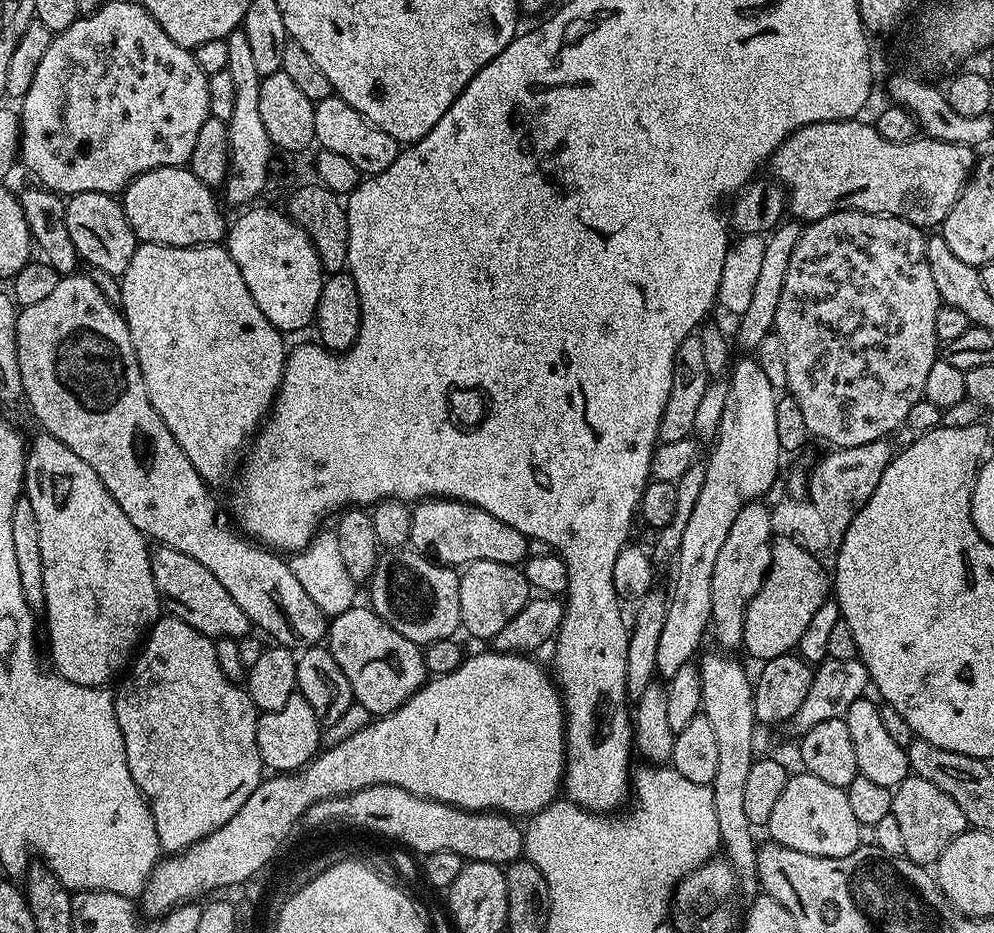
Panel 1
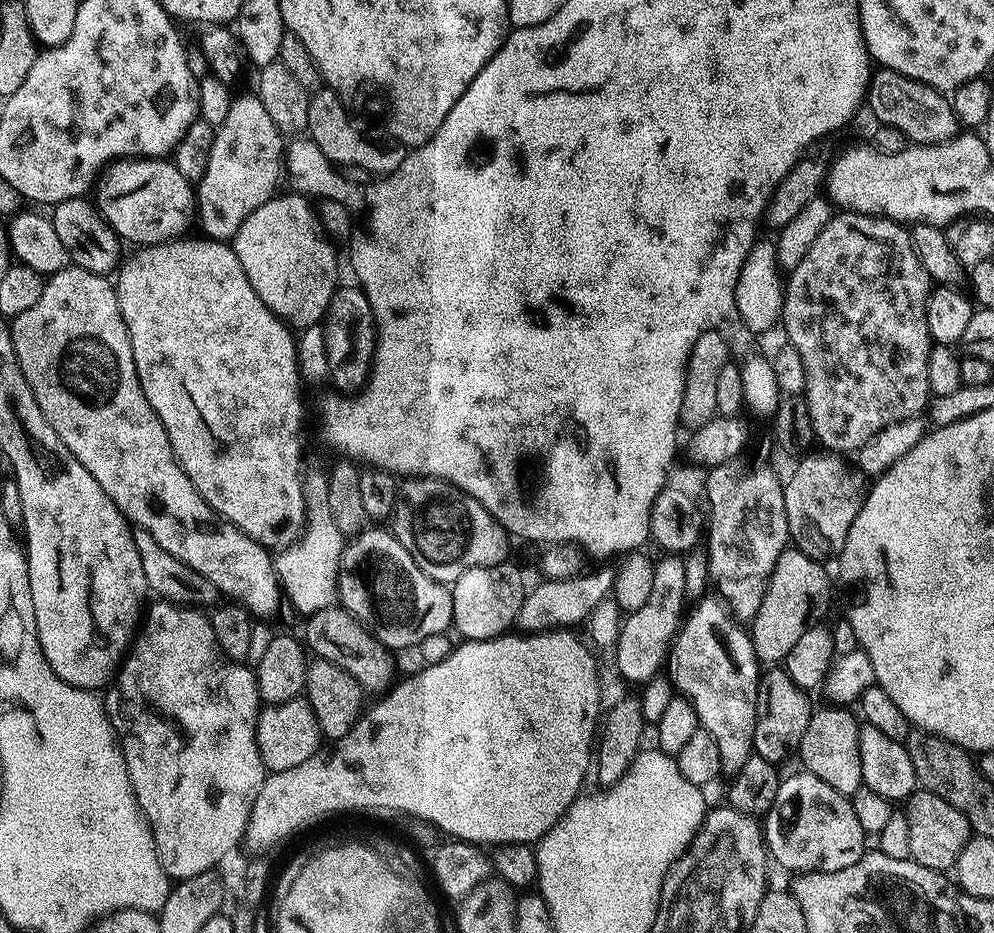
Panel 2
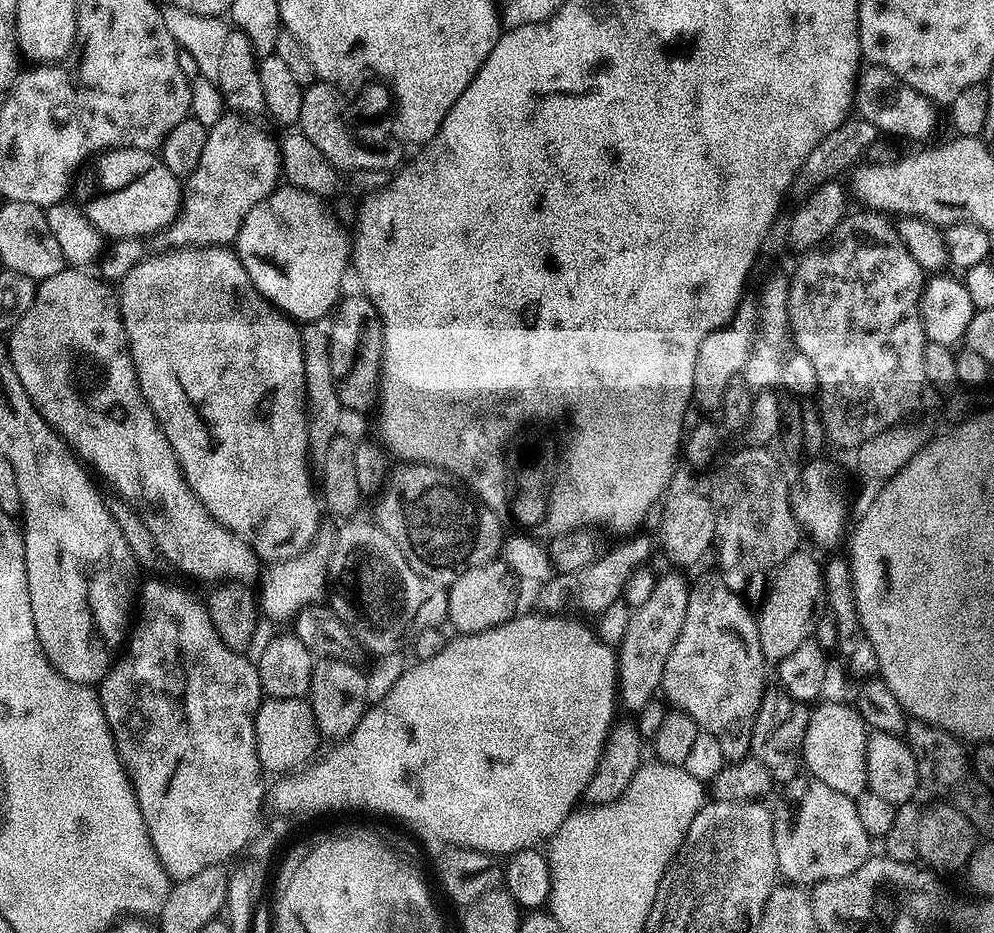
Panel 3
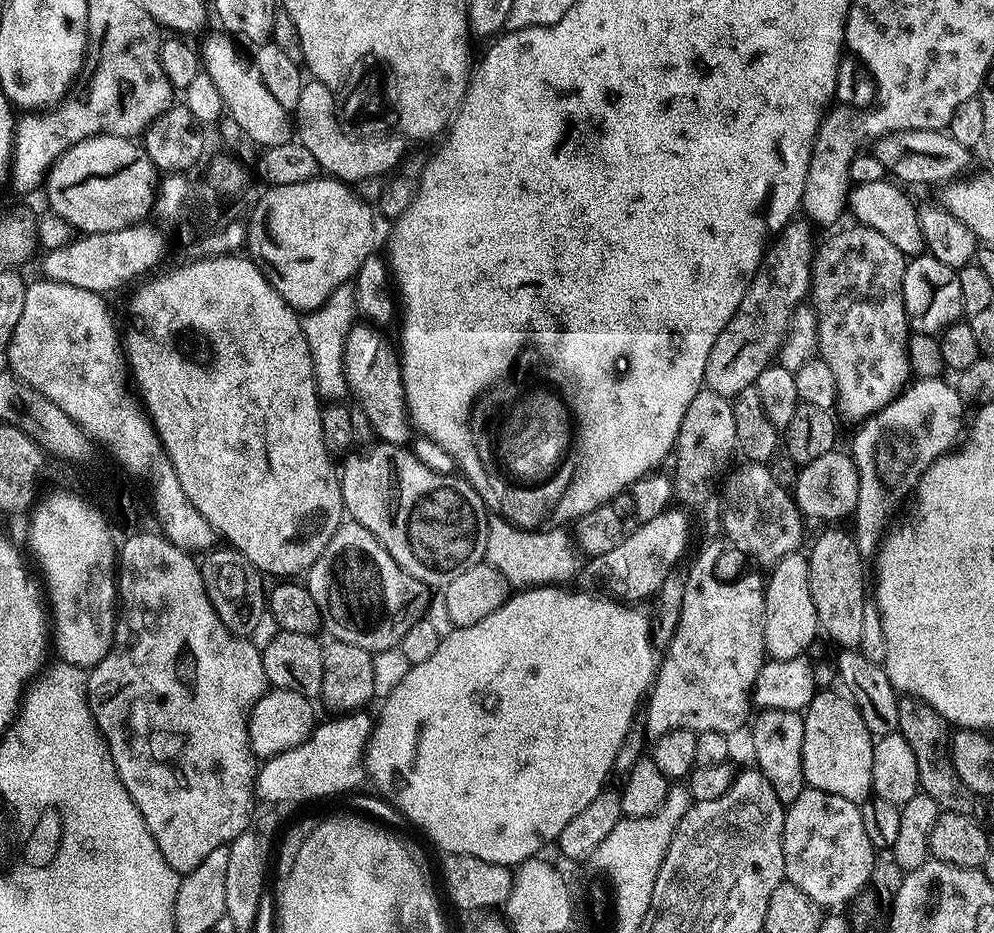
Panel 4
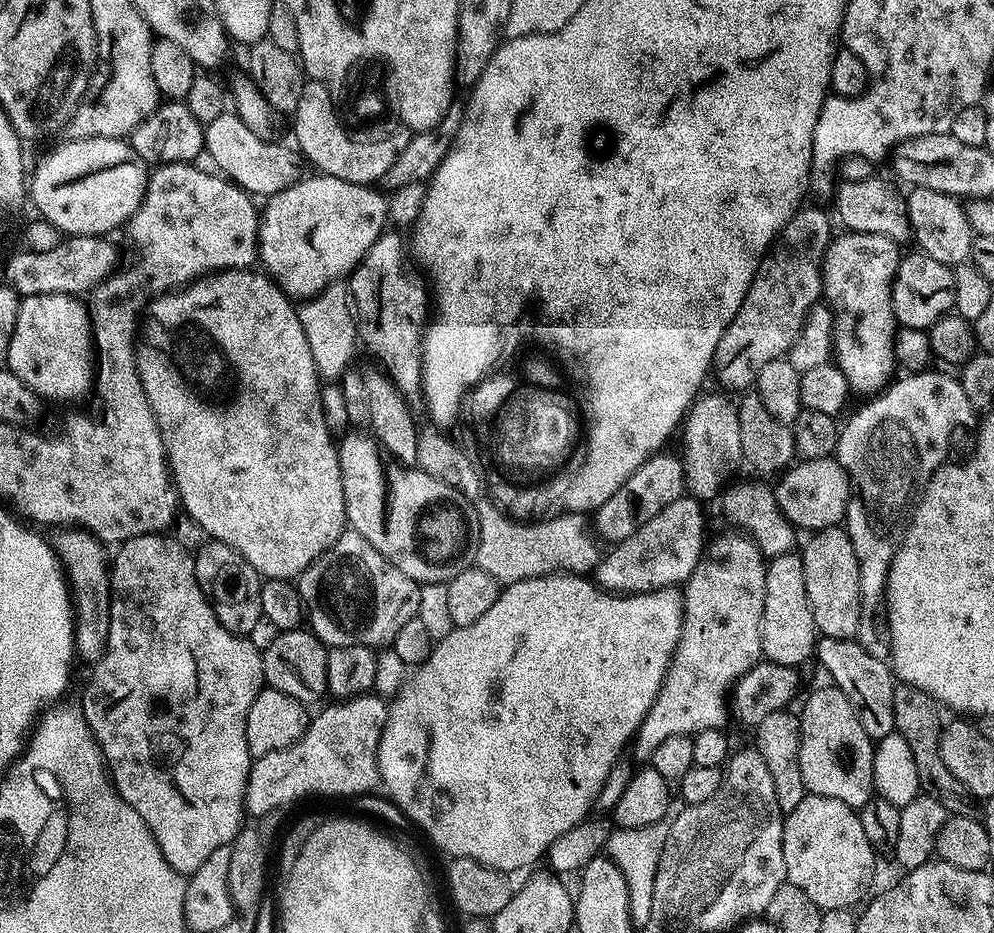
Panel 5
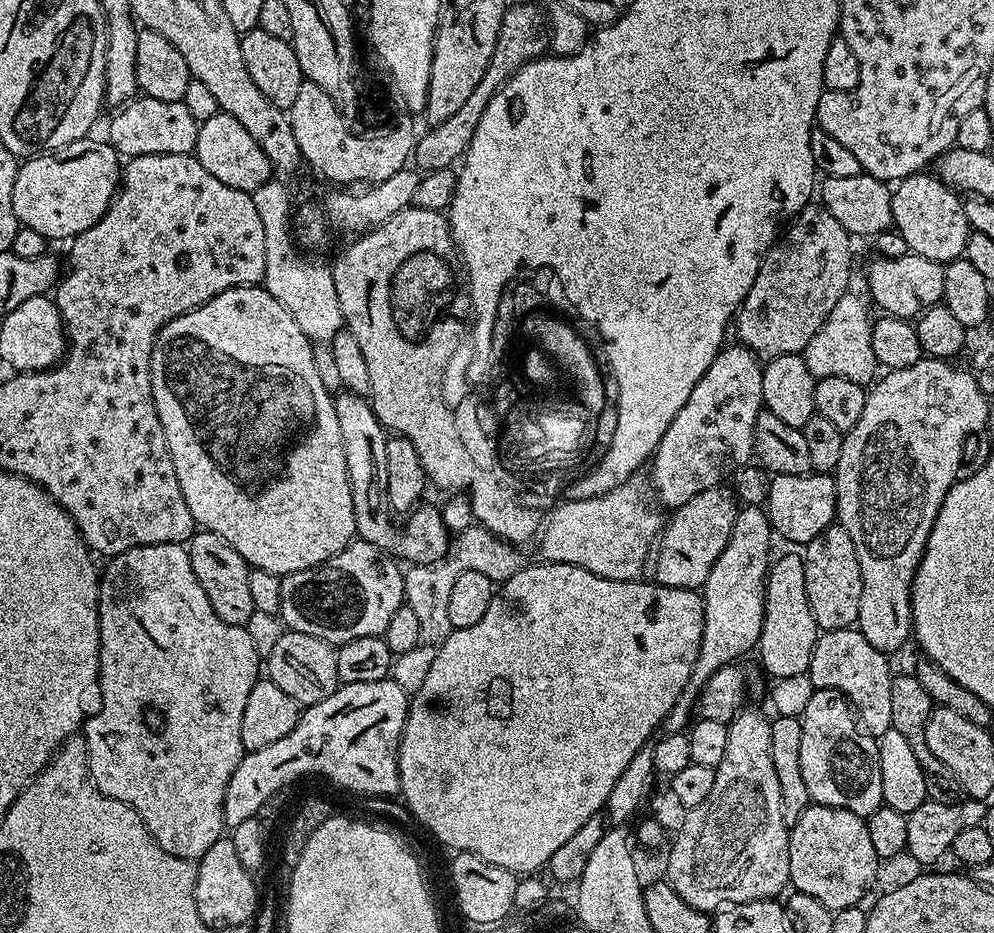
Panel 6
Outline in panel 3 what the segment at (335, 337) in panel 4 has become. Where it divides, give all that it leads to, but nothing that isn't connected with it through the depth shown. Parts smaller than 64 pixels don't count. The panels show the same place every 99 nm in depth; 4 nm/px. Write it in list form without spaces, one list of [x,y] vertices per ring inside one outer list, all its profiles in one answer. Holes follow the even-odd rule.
[[[325,318],[322,320],[313,320],[303,325],[300,333],[300,341],[302,342],[302,354],[304,355],[304,397],[305,408],[308,412],[307,424],[307,442],[309,461],[313,465],[320,465],[326,462],[327,447],[336,436],[349,435],[354,442],[363,439],[367,420],[361,413],[353,413],[345,407],[341,402],[339,387],[336,385],[338,376],[337,373],[332,373],[334,362],[330,358],[330,334],[332,333],[331,319]]]

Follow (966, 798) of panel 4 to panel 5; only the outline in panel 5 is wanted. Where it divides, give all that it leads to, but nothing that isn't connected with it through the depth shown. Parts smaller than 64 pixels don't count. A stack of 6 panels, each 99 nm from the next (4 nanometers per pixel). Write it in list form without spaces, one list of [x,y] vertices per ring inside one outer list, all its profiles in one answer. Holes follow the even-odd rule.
[[[903,682],[896,684],[894,690],[894,726],[895,732],[902,738],[906,738],[910,751],[914,754],[914,762],[918,765],[918,782],[923,795],[934,798],[938,806],[948,811],[949,816],[971,816],[974,812],[974,797],[968,793],[966,786],[950,774],[946,762],[942,762],[940,753],[940,720],[941,705],[926,690],[922,690],[913,684]]]

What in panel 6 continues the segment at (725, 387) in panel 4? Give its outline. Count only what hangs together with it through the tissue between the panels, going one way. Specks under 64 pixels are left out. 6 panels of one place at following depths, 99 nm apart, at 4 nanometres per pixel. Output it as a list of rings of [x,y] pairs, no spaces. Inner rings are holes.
[[[810,202],[787,228],[764,255],[758,278],[734,317],[735,339],[757,358],[803,353],[850,288],[853,241],[830,210]]]

